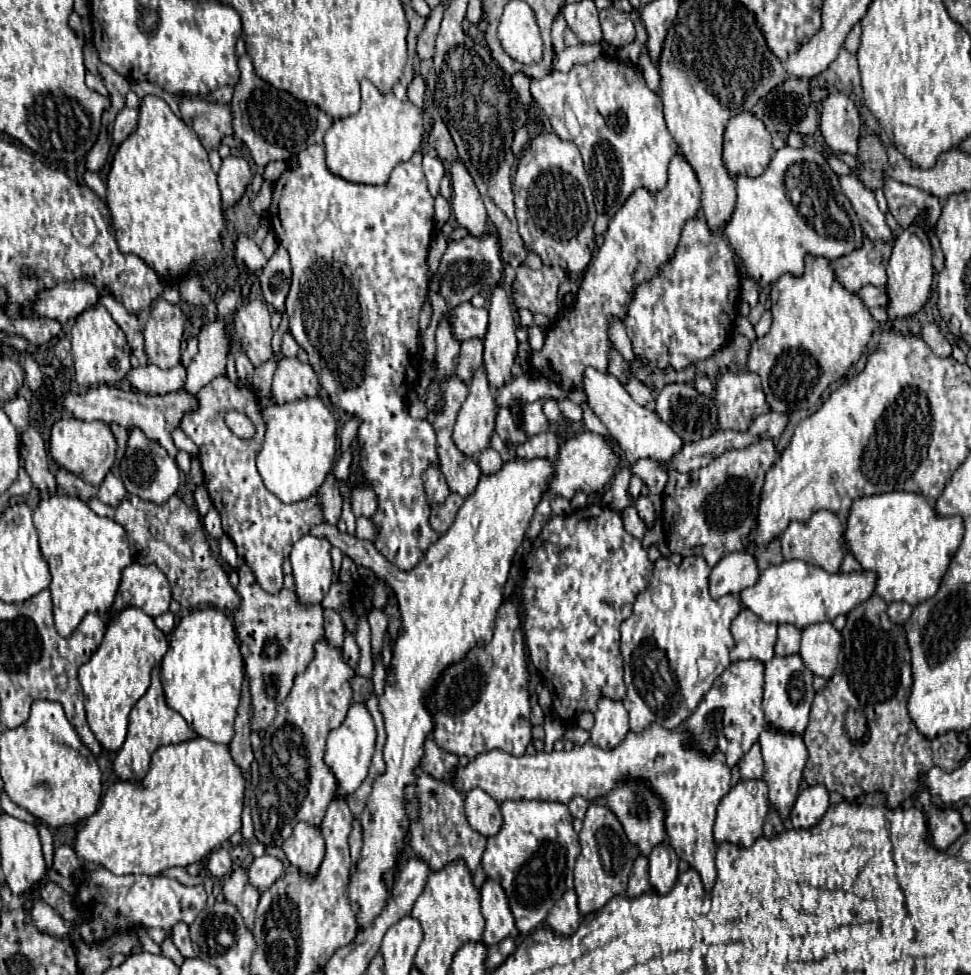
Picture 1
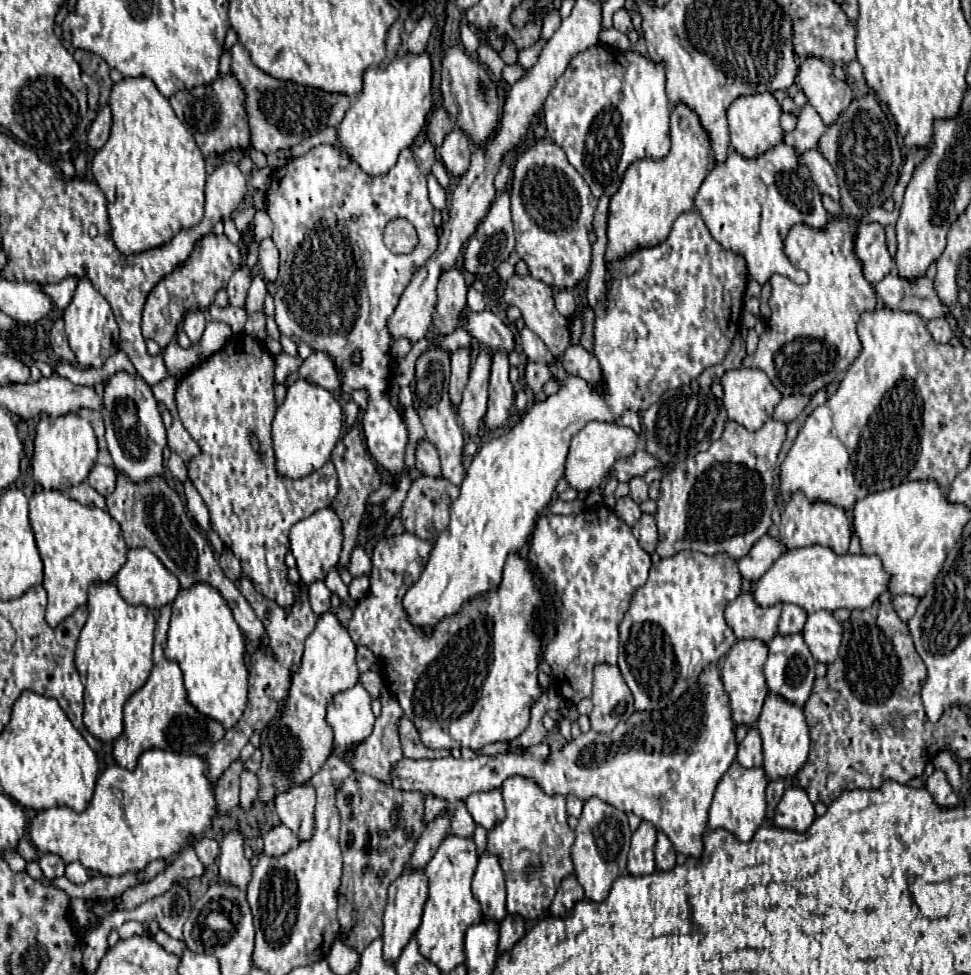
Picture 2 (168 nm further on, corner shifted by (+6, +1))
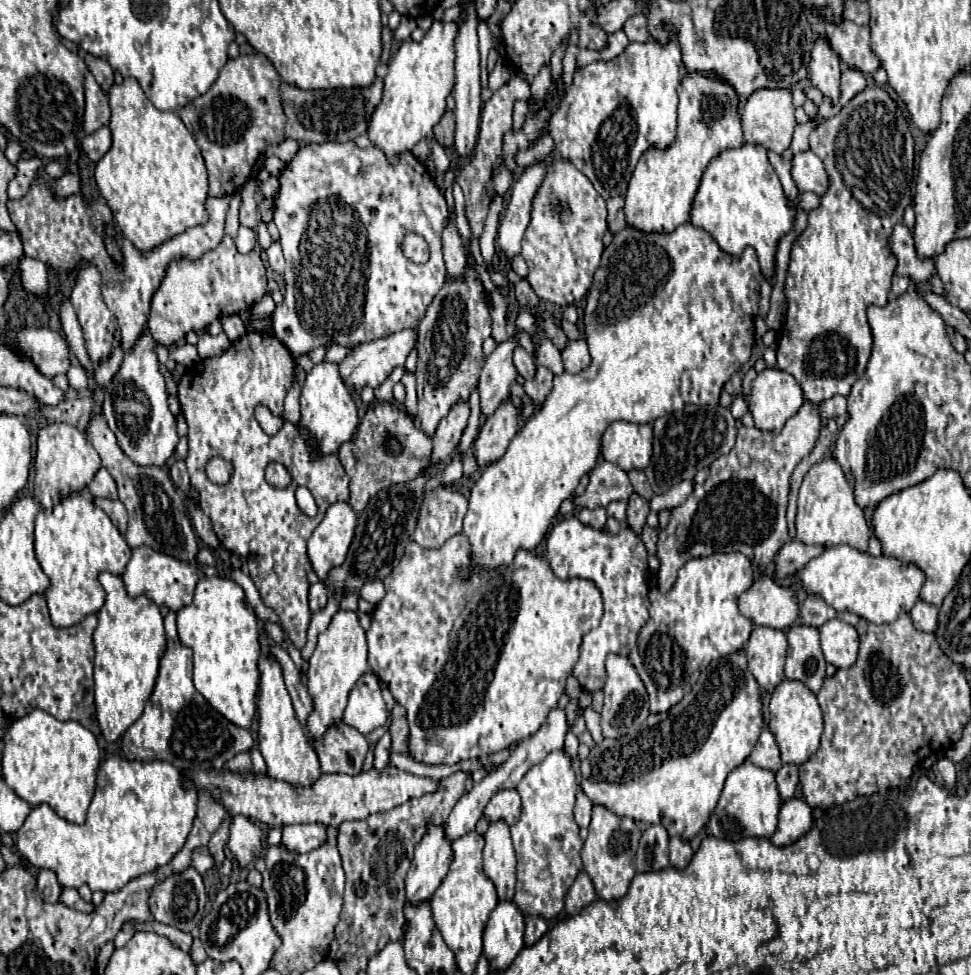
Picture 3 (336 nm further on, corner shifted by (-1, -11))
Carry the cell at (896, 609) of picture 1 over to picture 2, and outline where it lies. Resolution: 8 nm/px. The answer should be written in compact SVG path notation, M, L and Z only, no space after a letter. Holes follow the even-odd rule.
M897 595L893 599L893 605L895 605L895 611L897 615L903 619L903 621L909 621L919 605L919 599L913 597L913 595Z

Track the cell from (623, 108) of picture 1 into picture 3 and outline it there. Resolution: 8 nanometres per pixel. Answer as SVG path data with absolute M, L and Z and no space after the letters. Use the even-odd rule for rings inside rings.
M656 41L630 43L624 53L610 61L594 61L586 67L576 69L572 85L552 115L546 131L552 135L560 155L574 163L582 171L594 189L604 197L618 197L626 193L628 181L642 153L648 149L668 149L676 137L676 107L678 107L678 87L682 85L680 73L680 49L676 43L666 43L662 47Z

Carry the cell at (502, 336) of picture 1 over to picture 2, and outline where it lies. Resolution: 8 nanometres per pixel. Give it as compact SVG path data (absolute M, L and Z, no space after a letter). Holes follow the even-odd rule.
M493 351L491 365L491 383L489 383L489 407L483 417L483 423L489 431L503 427L513 409L513 385L509 381L509 361L501 351Z

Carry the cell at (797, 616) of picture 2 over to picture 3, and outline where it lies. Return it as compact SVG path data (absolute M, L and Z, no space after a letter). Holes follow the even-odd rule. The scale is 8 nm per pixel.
M806 597L804 603L800 605L800 621L806 627L818 629L834 617L836 617L836 611L828 609L828 605L824 605L824 601L820 601L820 597Z

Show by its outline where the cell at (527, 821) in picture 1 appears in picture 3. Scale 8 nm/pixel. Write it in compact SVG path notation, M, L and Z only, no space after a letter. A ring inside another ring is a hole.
M552 751L542 763L534 765L522 777L516 791L522 799L522 815L510 827L518 857L514 903L526 917L540 915L546 921L552 921L564 911L564 897L582 871L582 839L572 815L578 781L572 771L570 759L562 751Z

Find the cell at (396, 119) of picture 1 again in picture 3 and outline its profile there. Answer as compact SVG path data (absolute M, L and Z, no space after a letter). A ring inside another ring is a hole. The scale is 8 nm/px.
M434 21L420 43L404 41L388 65L388 75L384 77L384 95L368 123L368 137L392 165L398 163L400 155L410 153L420 139L426 139L446 111L446 97L454 87L456 35L456 23Z

